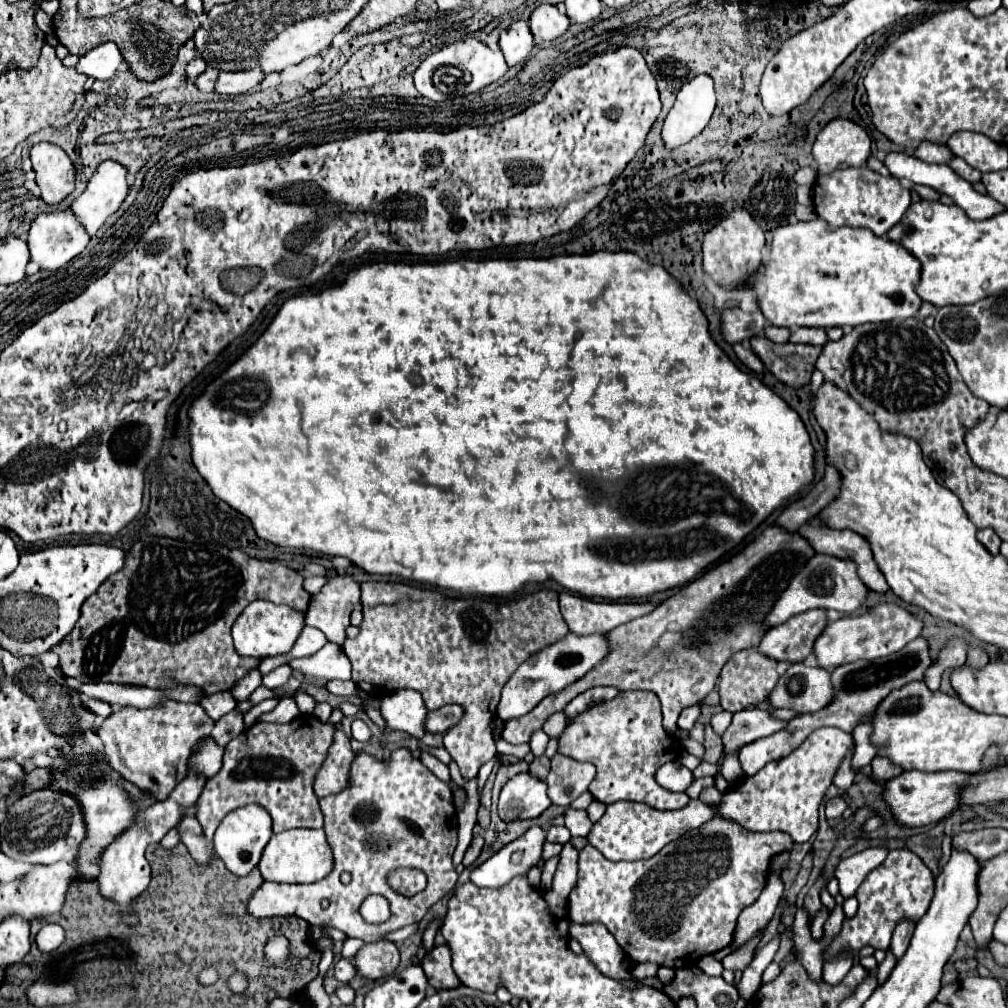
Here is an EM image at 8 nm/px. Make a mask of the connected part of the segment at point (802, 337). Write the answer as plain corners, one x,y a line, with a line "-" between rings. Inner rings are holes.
795,327
791,329
789,343
803,343
803,345
823,345
827,341
825,329
811,329
811,327

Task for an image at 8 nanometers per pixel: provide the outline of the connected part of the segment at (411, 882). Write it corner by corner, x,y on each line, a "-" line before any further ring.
395,869
387,875
387,883
405,897
411,897
425,889
427,877
417,869

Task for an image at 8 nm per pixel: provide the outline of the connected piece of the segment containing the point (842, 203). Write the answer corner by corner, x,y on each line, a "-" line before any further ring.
847,167
837,169
835,173
819,175
815,181
815,213
825,219
831,227
865,227
871,229
877,237
883,237
893,225
897,225
911,205
909,189
901,185
895,177
883,177
869,167

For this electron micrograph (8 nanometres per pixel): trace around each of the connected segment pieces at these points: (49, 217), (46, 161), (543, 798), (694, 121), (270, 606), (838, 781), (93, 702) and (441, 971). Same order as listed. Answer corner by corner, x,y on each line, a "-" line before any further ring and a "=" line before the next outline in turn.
71,209
57,211
57,213
43,213
39,215
29,231
29,251
31,261
37,263
41,269
61,269
65,263
69,263
73,257
77,257
89,243
89,235
75,217
=
37,143
31,149
33,171
45,203
59,203
75,189
75,167
67,153
53,143
=
519,773
509,779
501,791
499,817
503,821
535,819
549,805
551,799
547,797
547,783
529,773
=
697,75
685,83
675,99
675,105
665,117
661,137
669,149
675,149
697,137
709,123
715,111
715,87
711,75
=
253,601
251,605
245,607
245,611
233,625
235,651
241,657
255,657
255,659
287,655
293,649
303,627
305,627
305,613
299,613
299,609
291,609
289,605
275,605
269,601
=
853,750
843,759
833,778
833,784
841,789
847,790
853,784
855,771
851,766
852,757
=
79,693
79,697
81,697
83,707
85,707
85,709
89,709
93,715
97,715
97,717
105,719
105,717
107,717
107,713
111,713
111,705
103,703
103,701
97,701
97,699
91,699
91,697
83,697
81,693
=
447,945
433,947
421,961
421,967
425,971
425,977
429,985
437,991
441,989
453,989
459,983
453,967
451,967
451,951

